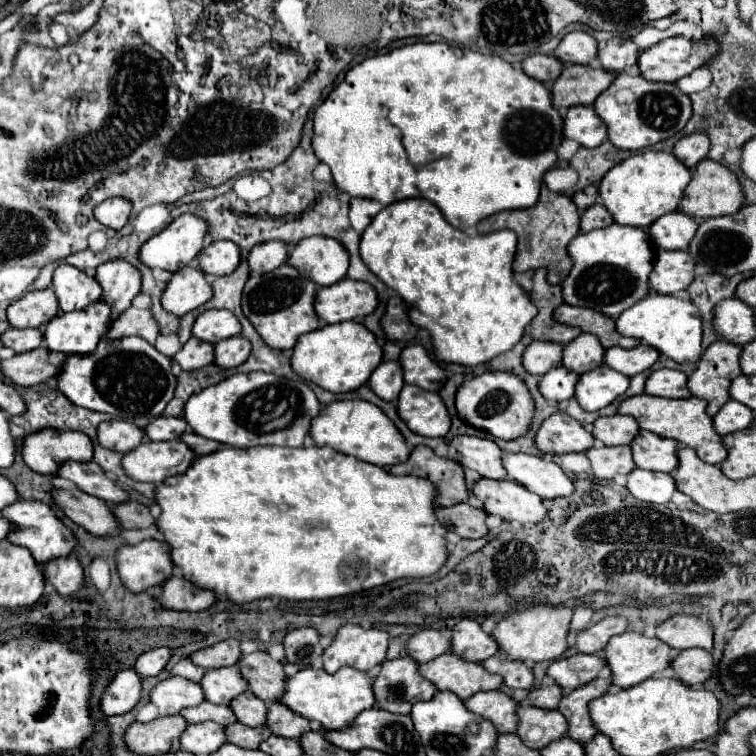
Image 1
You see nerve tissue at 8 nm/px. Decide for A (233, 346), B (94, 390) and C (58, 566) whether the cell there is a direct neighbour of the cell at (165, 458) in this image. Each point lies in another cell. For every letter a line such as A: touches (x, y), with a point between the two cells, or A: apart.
A: apart
B: apart
C: apart

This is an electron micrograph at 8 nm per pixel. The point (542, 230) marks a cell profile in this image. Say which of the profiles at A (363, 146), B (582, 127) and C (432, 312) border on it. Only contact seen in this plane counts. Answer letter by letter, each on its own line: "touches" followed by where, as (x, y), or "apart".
A: touches (514, 208)
B: apart
C: touches (516, 237)

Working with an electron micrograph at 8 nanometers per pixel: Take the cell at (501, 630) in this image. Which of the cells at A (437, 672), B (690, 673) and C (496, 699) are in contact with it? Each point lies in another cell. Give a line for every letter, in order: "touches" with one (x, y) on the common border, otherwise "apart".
A: apart
B: apart
C: apart

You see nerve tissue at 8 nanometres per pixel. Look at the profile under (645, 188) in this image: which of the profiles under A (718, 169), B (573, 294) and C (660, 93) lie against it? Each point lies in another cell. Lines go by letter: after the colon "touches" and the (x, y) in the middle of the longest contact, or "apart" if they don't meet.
A: touches (684, 189)
B: touches (630, 225)
C: touches (641, 151)

